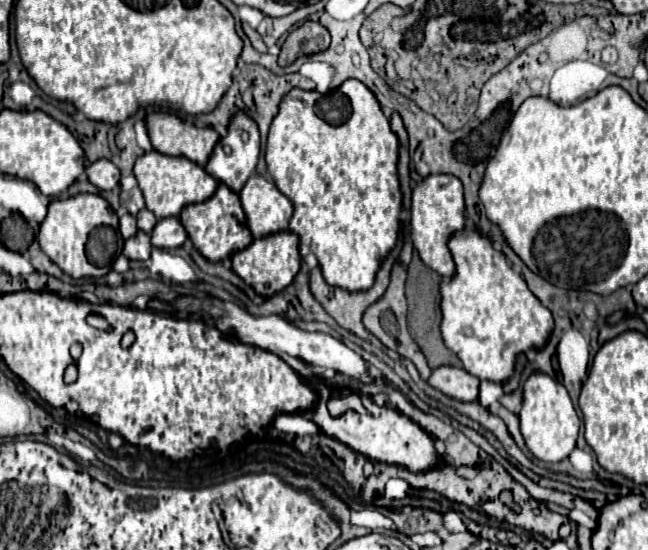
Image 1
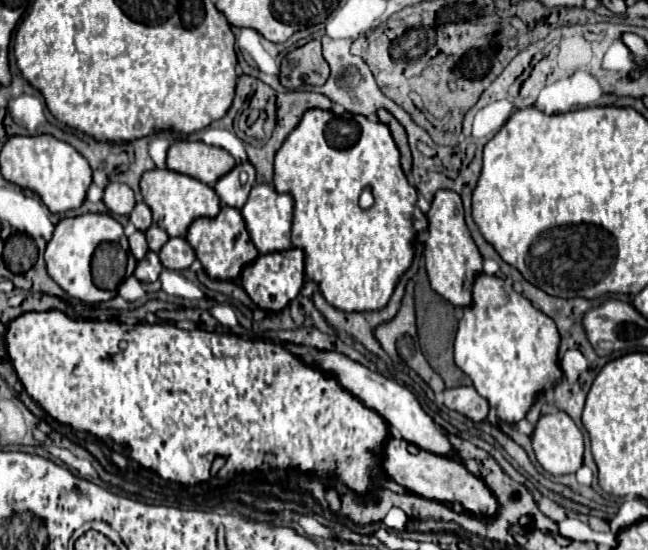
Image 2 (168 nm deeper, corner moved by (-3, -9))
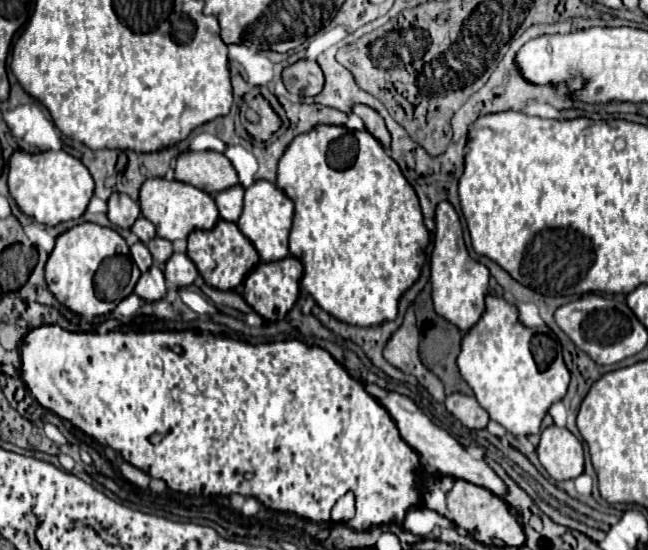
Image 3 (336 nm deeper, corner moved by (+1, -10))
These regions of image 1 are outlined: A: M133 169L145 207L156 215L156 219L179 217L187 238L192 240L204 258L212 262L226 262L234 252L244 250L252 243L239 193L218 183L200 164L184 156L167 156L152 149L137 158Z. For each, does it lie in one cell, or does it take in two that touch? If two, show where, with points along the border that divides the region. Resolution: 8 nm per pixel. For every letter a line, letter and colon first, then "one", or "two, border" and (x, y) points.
A: two, border (219, 183), (213, 192), (202, 201), (188, 203), (179, 212), (179, 216)

